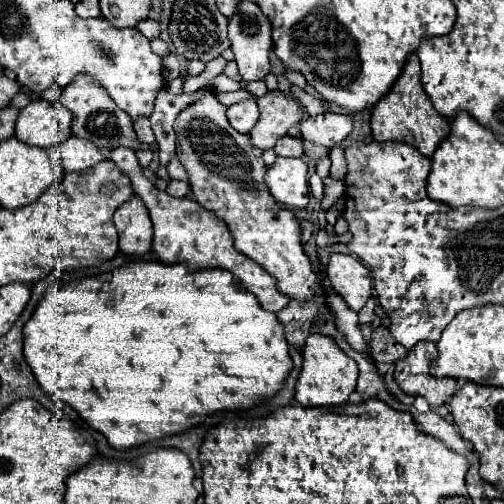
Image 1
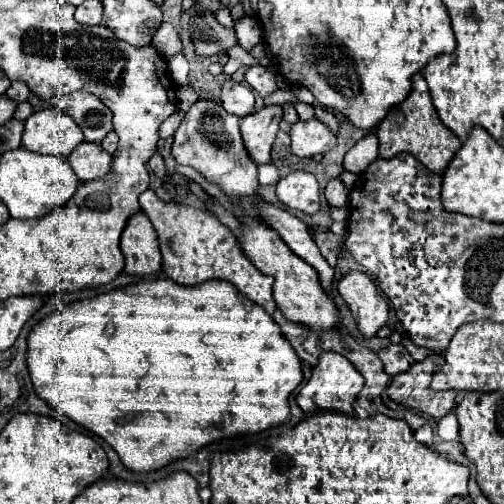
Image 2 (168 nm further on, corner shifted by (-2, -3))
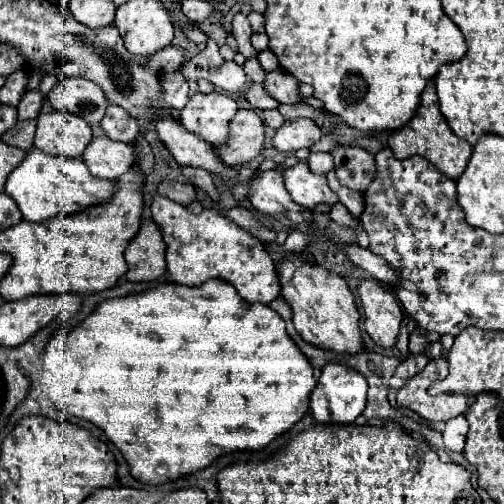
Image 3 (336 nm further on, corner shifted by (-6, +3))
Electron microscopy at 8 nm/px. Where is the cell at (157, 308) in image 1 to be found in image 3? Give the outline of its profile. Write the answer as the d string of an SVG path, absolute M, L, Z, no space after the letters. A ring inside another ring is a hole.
M207 280L201 286L179 286L175 282L161 282L155 288L149 288L139 294L129 294L99 302L83 322L79 322L73 330L67 332L67 336L55 332L49 338L43 352L41 380L47 386L47 394L55 406L67 410L77 418L89 420L91 424L101 428L105 436L121 450L121 454L129 462L131 476L149 484L163 484L167 480L177 480L183 474L207 468L219 454L225 452L265 448L275 436L287 432L297 420L303 418L303 414L309 408L309 394L317 384L309 360L289 338L283 318L267 304L247 304L235 292L235 286L227 284L225 280Z

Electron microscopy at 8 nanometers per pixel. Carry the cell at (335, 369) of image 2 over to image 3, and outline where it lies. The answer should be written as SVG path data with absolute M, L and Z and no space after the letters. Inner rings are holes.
M329 362L323 366L321 378L311 392L309 408L315 420L321 424L351 424L365 410L365 396L367 396L367 380L361 372L355 372L355 368L345 364Z

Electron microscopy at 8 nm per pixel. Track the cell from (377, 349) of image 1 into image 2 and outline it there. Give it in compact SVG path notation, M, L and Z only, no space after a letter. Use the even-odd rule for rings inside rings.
M391 344L387 346L385 350L379 352L379 358L383 358L383 364L385 364L385 372L389 376L395 376L395 374L401 374L401 372L407 372L415 360L411 358L411 354L407 352L405 346L397 346L397 344Z

